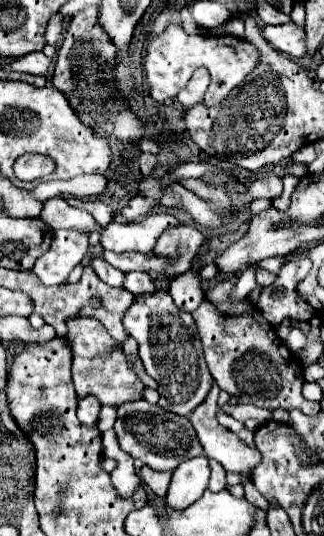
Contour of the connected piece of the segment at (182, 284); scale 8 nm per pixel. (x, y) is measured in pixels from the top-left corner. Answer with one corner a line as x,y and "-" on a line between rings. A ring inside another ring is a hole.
195,263
195,267
189,273
177,277
169,287
169,293
175,301
175,305
181,305
181,309
187,309
191,313
199,307
201,299
205,297
203,291
199,289
197,273
199,273
199,263

